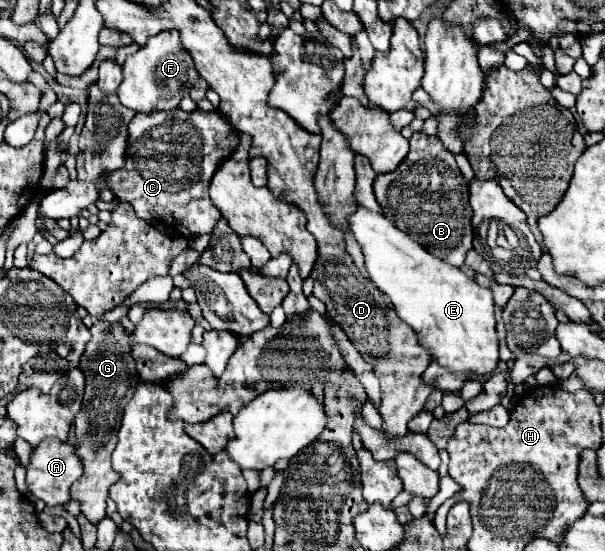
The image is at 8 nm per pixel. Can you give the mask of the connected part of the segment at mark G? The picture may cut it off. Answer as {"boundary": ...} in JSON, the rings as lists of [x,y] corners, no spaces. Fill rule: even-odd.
{"boundary":[[[96,321],[90,329],[92,341],[86,347],[86,353],[80,361],[80,369],[86,377],[84,405],[82,411],[74,417],[76,431],[76,455],[84,461],[82,477],[72,485],[72,499],[80,503],[80,513],[94,525],[98,525],[106,517],[106,497],[110,485],[118,481],[118,473],[110,465],[110,455],[116,447],[116,433],[120,427],[120,419],[124,413],[124,405],[132,399],[138,387],[138,373],[134,367],[134,359],[130,357],[130,341],[132,337],[124,333],[120,321]]]}

